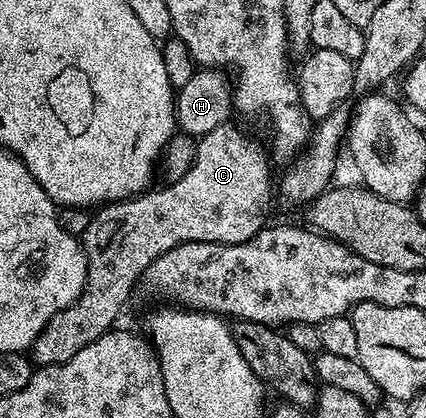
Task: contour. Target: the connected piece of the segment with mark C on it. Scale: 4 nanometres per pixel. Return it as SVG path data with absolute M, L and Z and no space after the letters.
M226 123L200 137L196 144L197 154L183 179L128 201L115 201L90 216L89 226L79 237L87 259L85 286L75 303L59 311L39 331L31 350L34 366L67 363L87 343L95 343L95 339L110 332L129 301L129 292L139 285L147 267L171 247L183 243L238 245L266 228L271 157L262 142L252 141L233 123Z

